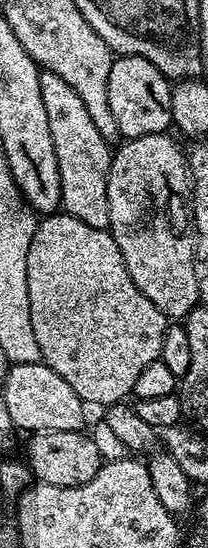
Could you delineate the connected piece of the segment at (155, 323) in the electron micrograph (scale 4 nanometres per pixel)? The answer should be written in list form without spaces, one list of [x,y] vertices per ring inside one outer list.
[[[57,211],[51,215],[44,215],[37,220],[36,229],[32,232],[30,239],[30,251],[26,255],[26,287],[28,288],[28,302],[30,303],[30,315],[32,316],[32,326],[34,327],[34,339],[38,339],[40,356],[43,364],[49,365],[70,387],[89,406],[119,405],[125,399],[132,397],[132,388],[138,380],[140,372],[148,366],[160,360],[162,351],[162,335],[166,335],[166,327],[170,324],[169,318],[165,317],[164,312],[157,307],[130,279],[130,271],[122,259],[122,251],[118,251],[118,243],[114,243],[112,234],[107,229],[90,227],[90,223],[82,223],[82,219],[74,219],[70,214]]]

